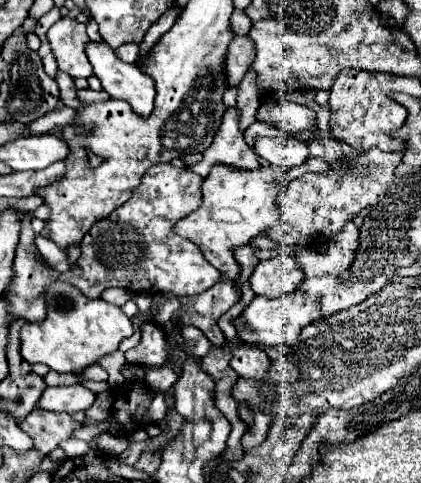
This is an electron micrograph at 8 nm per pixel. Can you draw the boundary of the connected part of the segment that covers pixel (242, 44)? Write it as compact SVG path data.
M236 36L228 46L228 54L224 62L224 76L228 88L240 84L242 76L248 72L252 64L252 58L254 58L254 50L252 50L252 42L248 42L248 36Z

